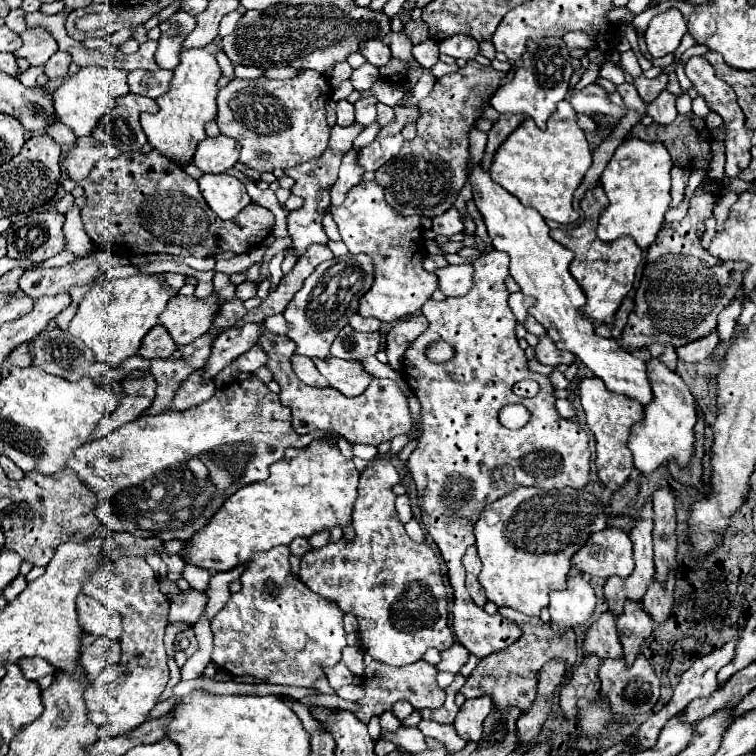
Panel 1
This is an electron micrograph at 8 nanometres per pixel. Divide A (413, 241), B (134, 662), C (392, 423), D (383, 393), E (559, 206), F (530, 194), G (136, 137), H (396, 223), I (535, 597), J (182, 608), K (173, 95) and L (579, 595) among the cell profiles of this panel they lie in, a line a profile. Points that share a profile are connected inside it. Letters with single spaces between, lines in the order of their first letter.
A H
B
C D
E F
G
I
J
K
L

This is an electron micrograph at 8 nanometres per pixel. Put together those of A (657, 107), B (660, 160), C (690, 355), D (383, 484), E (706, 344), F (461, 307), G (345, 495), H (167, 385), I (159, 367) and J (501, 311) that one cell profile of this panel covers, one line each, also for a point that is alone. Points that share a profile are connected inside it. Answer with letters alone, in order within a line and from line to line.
A
B
C E
D
F J
G
H I

